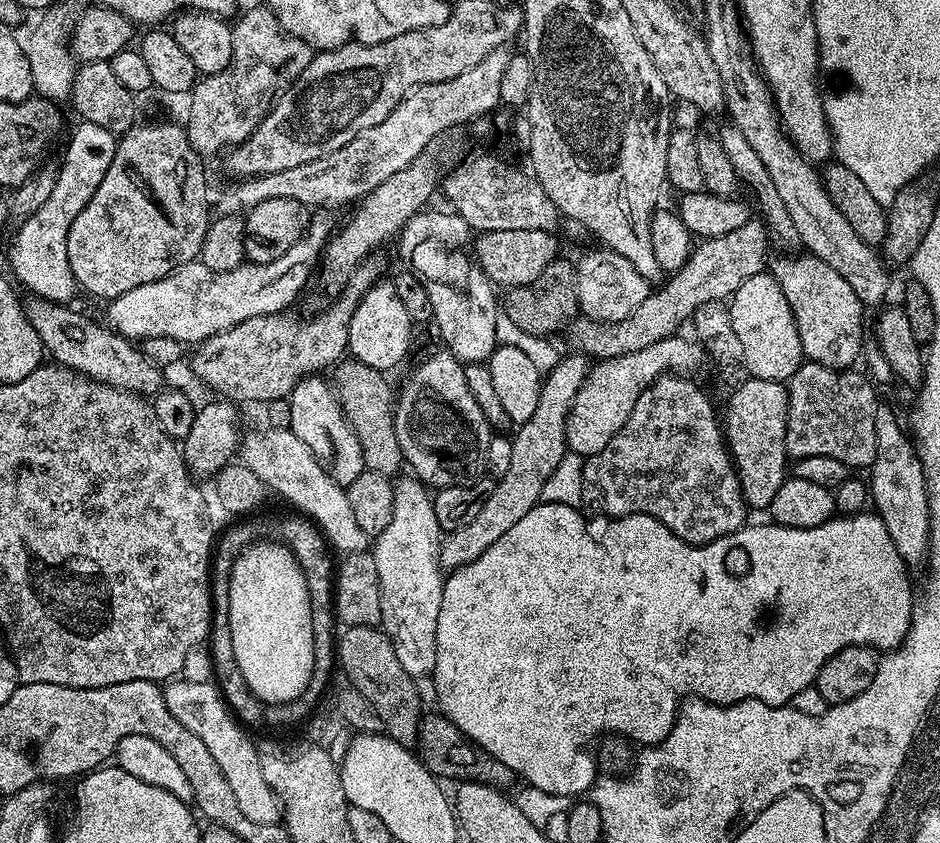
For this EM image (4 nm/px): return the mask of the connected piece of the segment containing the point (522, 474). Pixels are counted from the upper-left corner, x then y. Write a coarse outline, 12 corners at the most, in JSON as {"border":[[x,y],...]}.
{"border":[[565,355],[515,429],[482,510],[441,539],[441,569],[486,554],[541,503],[568,452],[589,357]]}

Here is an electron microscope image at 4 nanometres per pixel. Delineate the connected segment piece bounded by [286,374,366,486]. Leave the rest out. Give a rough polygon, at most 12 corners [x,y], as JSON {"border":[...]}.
{"border":[[307,376],[286,424],[334,482],[366,471],[335,387]]}

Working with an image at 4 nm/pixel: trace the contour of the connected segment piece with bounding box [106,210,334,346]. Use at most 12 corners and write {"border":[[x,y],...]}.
{"border":[[317,211],[274,262],[193,262],[107,301],[133,342],[196,346],[291,309],[334,231]]}

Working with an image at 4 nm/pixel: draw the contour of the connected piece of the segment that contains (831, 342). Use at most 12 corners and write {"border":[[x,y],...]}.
{"border":[[811,254],[770,262],[805,357],[848,370],[866,309]]}

